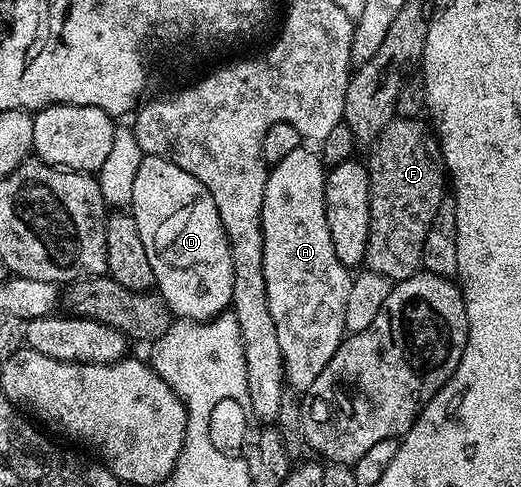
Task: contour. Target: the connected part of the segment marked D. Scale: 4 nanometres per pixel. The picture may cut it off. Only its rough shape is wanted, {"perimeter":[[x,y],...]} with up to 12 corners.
{"perimeter":[[148,154],[129,209],[171,315],[231,309],[208,188]]}

